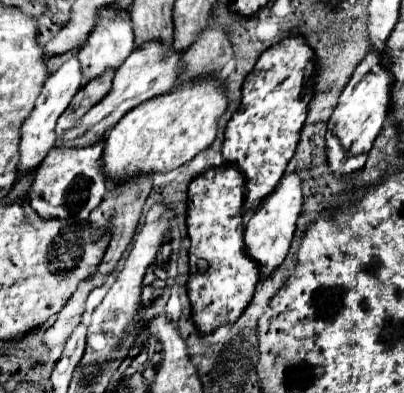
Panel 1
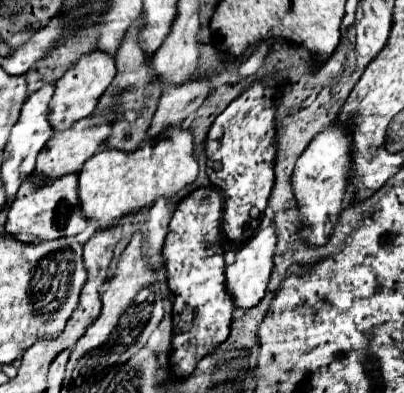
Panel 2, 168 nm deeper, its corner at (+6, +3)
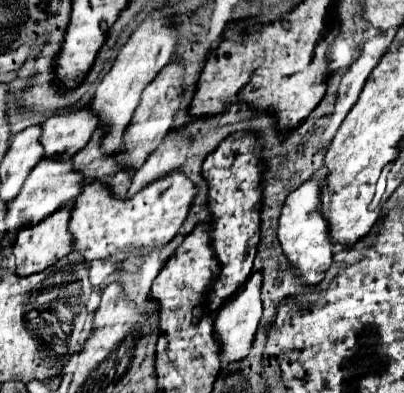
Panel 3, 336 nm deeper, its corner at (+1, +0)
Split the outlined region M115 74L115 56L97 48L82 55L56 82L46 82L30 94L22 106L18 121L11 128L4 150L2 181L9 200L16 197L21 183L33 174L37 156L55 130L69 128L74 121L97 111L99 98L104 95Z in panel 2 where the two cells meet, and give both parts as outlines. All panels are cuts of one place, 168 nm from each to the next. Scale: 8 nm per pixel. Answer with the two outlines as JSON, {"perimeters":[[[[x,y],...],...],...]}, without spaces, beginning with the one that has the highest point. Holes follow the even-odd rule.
{"perimeters":[[[[103,50],[91,51],[84,54],[75,62],[61,78],[56,81],[55,92],[49,113],[49,122],[55,130],[69,128],[74,121],[81,120],[89,114],[97,111],[97,105],[101,95],[104,95],[107,87],[113,81],[116,74],[115,56]]],[[[46,82],[40,89],[30,94],[22,106],[18,121],[11,128],[2,162],[2,181],[9,200],[16,197],[21,183],[33,174],[37,156],[55,134],[55,128],[48,121],[55,85],[56,82]]]]}

